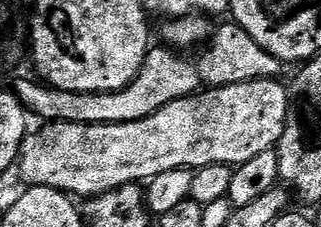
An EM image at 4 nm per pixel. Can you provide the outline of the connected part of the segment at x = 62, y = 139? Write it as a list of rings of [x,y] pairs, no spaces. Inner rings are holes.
[[[261,78],[252,80],[244,84],[232,84],[231,86],[215,86],[213,88],[203,89],[201,92],[195,92],[181,98],[172,100],[164,108],[160,108],[152,116],[148,116],[139,122],[125,122],[124,124],[76,124],[75,122],[46,122],[43,130],[38,135],[27,137],[22,145],[21,155],[16,163],[16,170],[22,173],[22,178],[26,181],[27,187],[47,186],[53,190],[61,190],[67,196],[77,196],[82,200],[89,200],[99,194],[107,194],[110,190],[115,190],[121,186],[132,186],[145,183],[147,180],[160,176],[160,172],[172,172],[176,168],[201,168],[203,166],[229,166],[237,168],[244,165],[252,156],[260,156],[260,152],[268,152],[275,149],[278,143],[282,141],[282,133],[286,131],[288,125],[288,114],[286,110],[291,109],[288,90],[285,85],[281,86],[281,81],[273,78]]]

